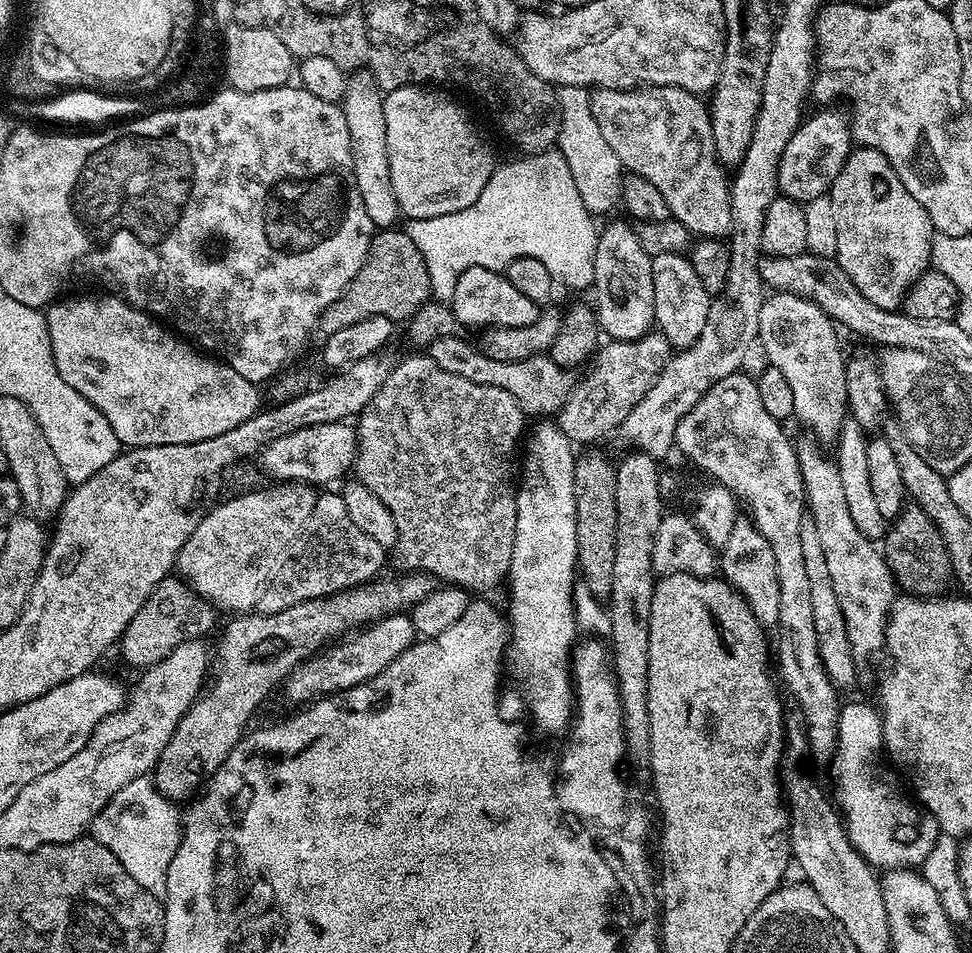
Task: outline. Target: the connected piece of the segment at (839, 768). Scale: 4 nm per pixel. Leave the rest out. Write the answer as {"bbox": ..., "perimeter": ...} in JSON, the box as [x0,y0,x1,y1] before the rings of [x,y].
{"bbox":[830,700,942,870],"perimeter":[[[852,700],[849,704],[847,701],[840,710],[838,736],[830,771],[832,771],[832,784],[836,787],[834,800],[841,817],[846,821],[848,841],[864,861],[876,870],[915,869],[923,865],[926,854],[934,850],[934,842],[942,833],[934,814],[925,812],[919,803],[911,799],[904,800],[903,794],[884,777],[884,772],[880,769],[880,756],[882,757],[884,752],[884,731],[877,709],[873,705],[871,708],[870,705],[863,704],[860,700]]]}

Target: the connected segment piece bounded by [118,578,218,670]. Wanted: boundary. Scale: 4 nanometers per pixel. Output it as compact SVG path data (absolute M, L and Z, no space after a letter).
M183 578L163 580L161 584L154 586L142 610L134 614L134 618L120 635L118 649L120 648L125 662L130 667L137 670L153 668L184 642L207 637L207 632L216 624L216 616L218 617L217 609L197 594L187 580Z

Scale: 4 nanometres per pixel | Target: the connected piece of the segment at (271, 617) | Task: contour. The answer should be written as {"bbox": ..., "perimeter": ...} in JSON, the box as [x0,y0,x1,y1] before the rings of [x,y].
{"bbox":[154,572,438,802],"perimeter":[[[406,572],[398,578],[401,580],[384,579],[369,580],[367,584],[348,588],[344,592],[336,592],[333,596],[314,598],[310,602],[298,602],[298,606],[290,606],[290,610],[278,610],[278,614],[253,611],[251,614],[240,614],[229,619],[232,621],[225,626],[224,633],[216,644],[216,652],[214,648],[214,655],[210,660],[210,679],[206,687],[201,691],[200,697],[186,710],[170,742],[166,742],[166,750],[162,750],[158,758],[154,769],[157,790],[167,800],[173,802],[188,799],[191,801],[220,769],[222,762],[226,762],[230,750],[234,750],[238,741],[244,739],[246,729],[249,727],[248,719],[259,710],[260,703],[275,688],[277,691],[278,686],[283,685],[301,662],[317,655],[317,652],[329,642],[353,630],[359,630],[387,616],[395,616],[415,608],[418,602],[422,602],[422,598],[429,596],[438,587],[437,581],[426,572]]]}

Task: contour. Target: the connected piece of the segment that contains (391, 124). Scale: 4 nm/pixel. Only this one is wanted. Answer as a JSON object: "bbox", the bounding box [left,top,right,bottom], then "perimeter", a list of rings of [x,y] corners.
{"bbox":[385,84,494,220],"perimeter":[[[404,84],[385,93],[386,148],[390,163],[390,180],[398,200],[401,215],[408,220],[438,218],[442,214],[454,214],[474,206],[478,194],[490,182],[494,161],[492,152],[476,133],[468,112],[456,100],[447,96],[447,91],[432,86]]]}

